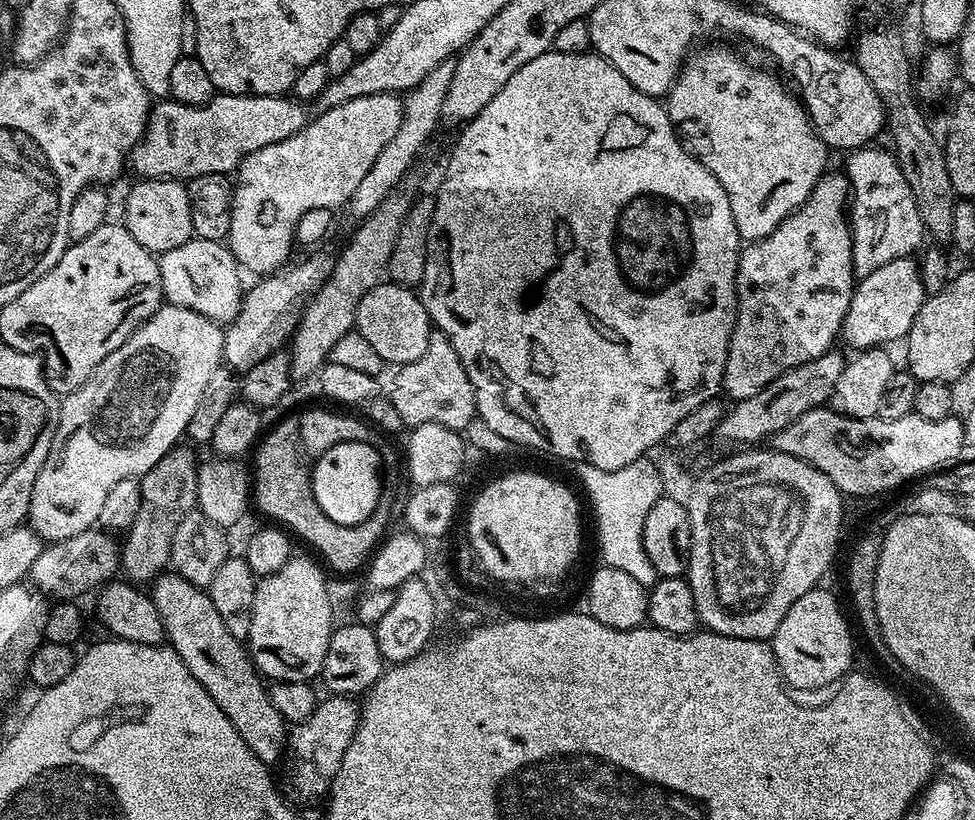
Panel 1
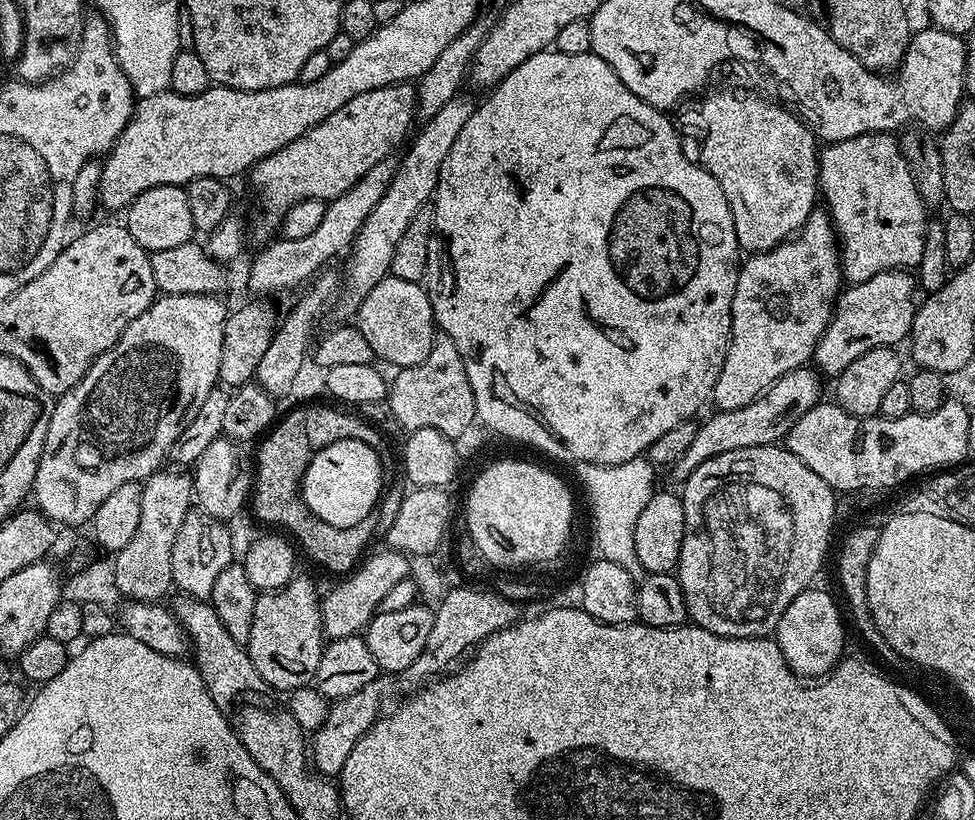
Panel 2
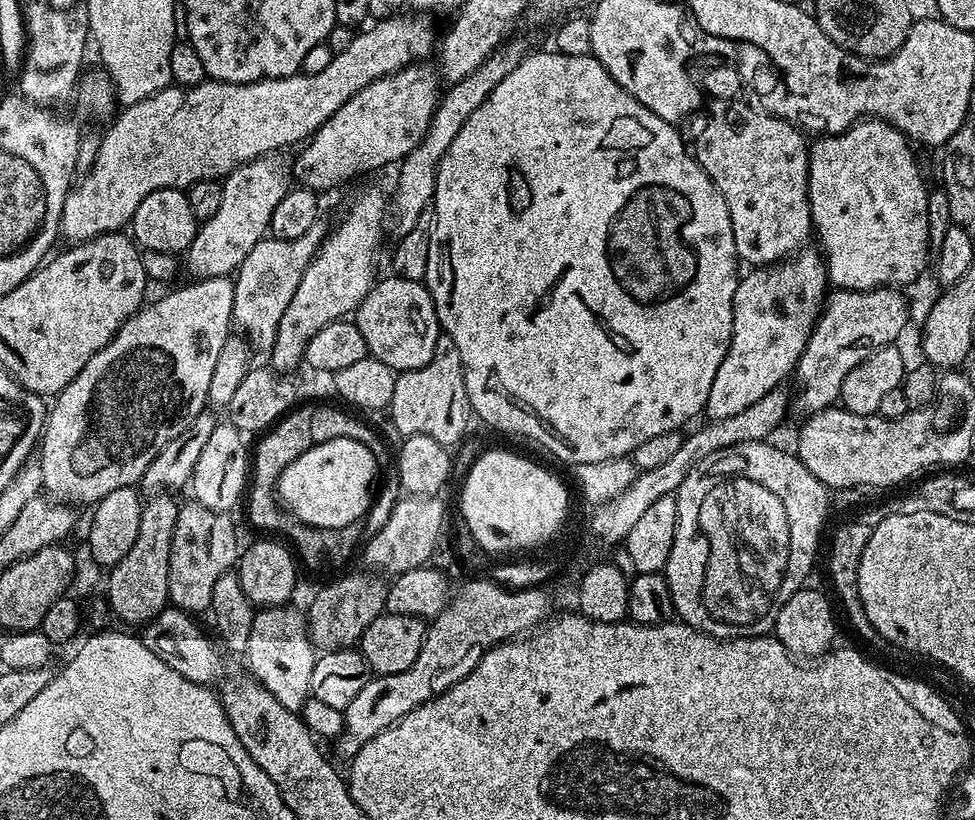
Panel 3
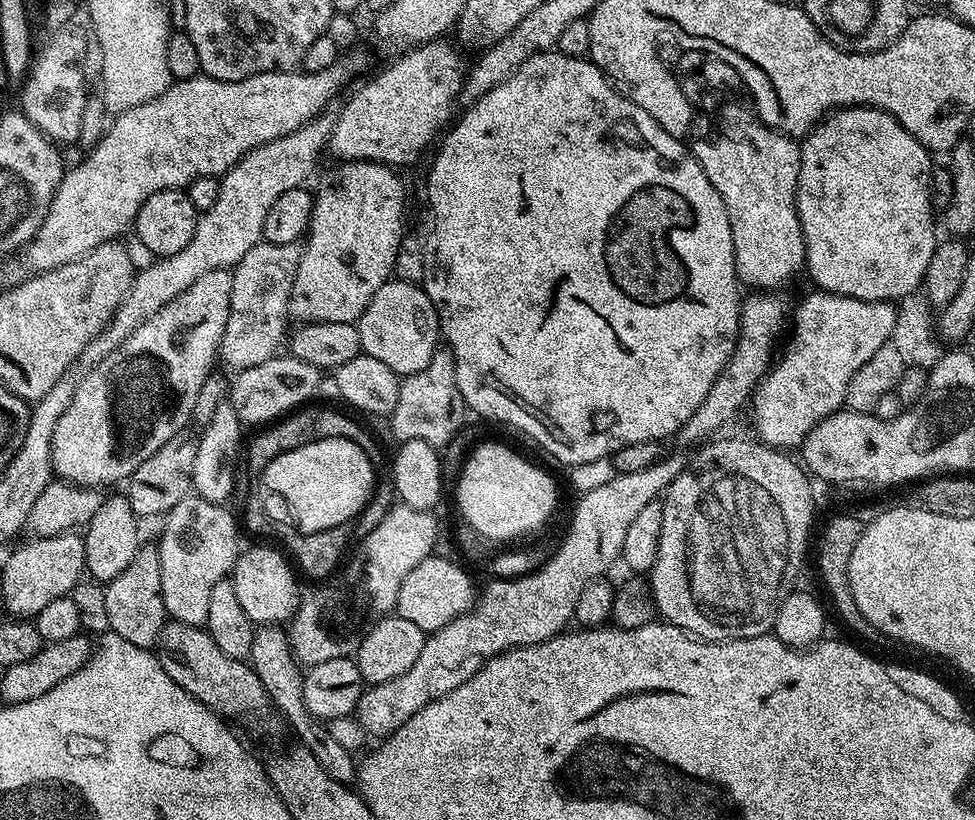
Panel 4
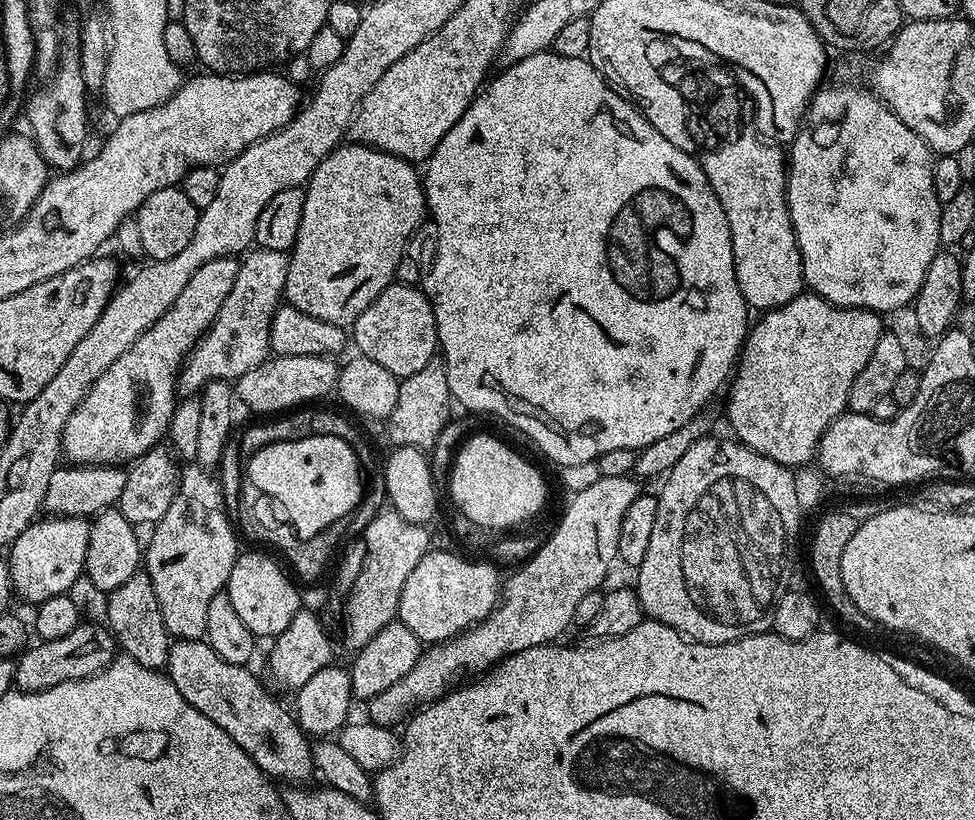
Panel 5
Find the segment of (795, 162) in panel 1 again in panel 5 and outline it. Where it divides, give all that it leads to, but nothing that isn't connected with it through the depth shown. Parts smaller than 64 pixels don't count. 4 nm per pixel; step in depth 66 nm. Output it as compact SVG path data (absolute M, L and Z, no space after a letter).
M764 139L760 144L752 144L752 152L716 152L716 156L708 156L708 169L704 173L718 202L722 202L722 210L726 210L734 254L734 274L749 309L771 310L790 303L805 291L806 285L802 258L784 193L788 181L785 149Z

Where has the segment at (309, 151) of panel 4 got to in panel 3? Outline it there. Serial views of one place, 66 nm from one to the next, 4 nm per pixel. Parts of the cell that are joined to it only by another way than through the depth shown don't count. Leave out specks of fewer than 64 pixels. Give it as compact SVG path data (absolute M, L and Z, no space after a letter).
M269 154L252 160L226 177L222 183L222 203L218 206L214 218L203 221L196 229L196 236L188 247L189 277L205 280L215 276L232 276L241 262L258 246L260 240L269 235L270 218L274 214L274 206L282 202L282 198L293 187L294 168L284 154Z

